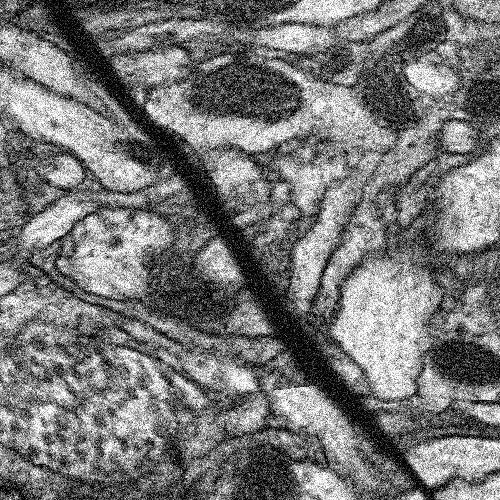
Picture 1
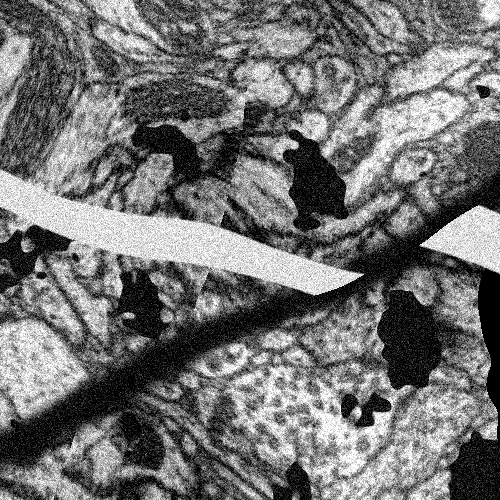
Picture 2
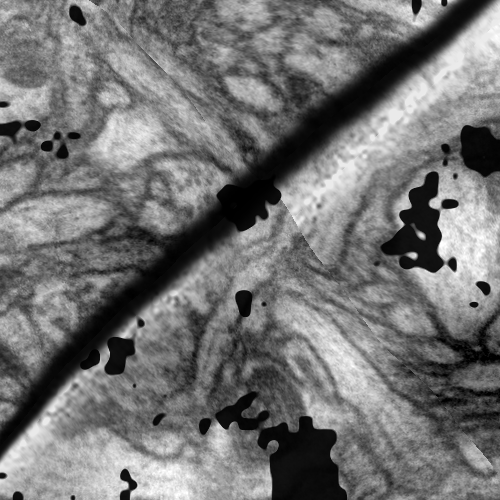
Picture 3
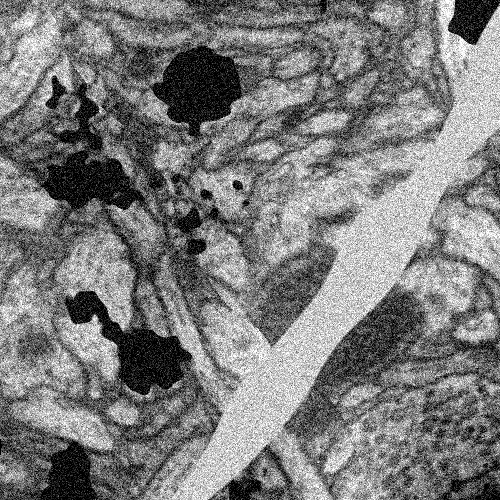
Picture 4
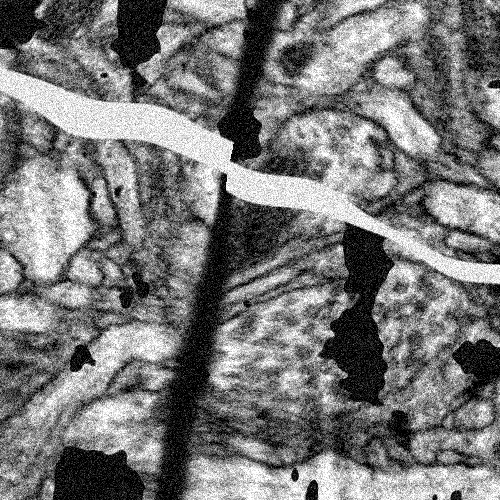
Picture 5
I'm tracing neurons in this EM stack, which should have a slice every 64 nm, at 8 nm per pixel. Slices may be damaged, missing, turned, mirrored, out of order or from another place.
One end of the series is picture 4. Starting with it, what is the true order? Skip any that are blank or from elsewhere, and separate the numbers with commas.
4, 3, 5, 1, 2

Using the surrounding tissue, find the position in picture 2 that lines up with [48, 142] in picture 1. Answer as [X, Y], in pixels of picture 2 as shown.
[418, 140]

